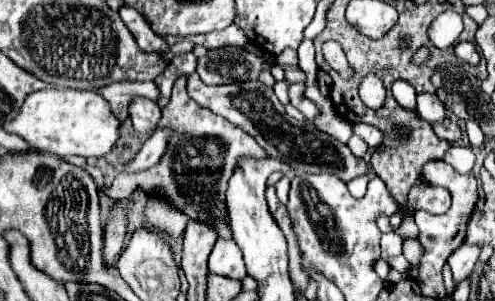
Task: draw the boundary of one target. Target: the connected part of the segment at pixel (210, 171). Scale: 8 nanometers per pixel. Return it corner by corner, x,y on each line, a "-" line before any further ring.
181,76
175,82
171,100
163,108
163,118
159,126
171,126
177,132
175,138
171,138
171,146
167,146
167,154
163,154
163,160
145,172
117,174
107,194
111,198
129,198
135,188
141,188
143,192
149,194
153,192
163,194
171,198
171,202
175,202
175,206
179,206
179,210
183,210
189,218
215,224
219,230
219,238
231,236
231,230
227,230
225,224
225,206
223,206
227,178
231,176
231,170
235,168
235,162
239,158
243,156
261,158
267,156
265,150
239,126
233,126
225,118
193,102
185,90
185,76

